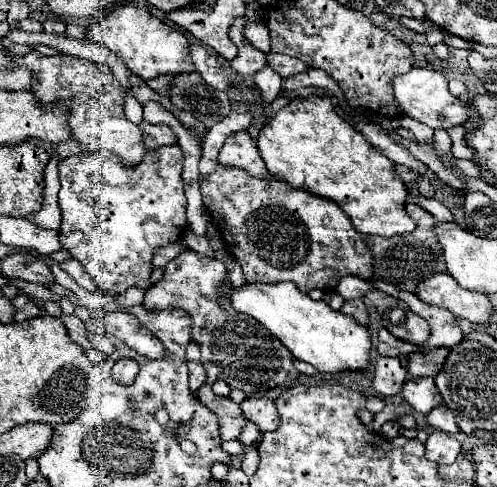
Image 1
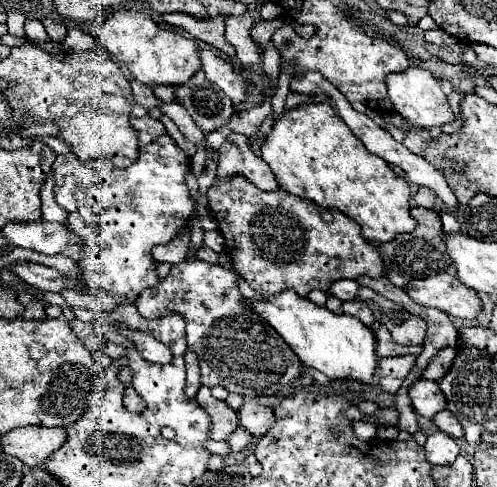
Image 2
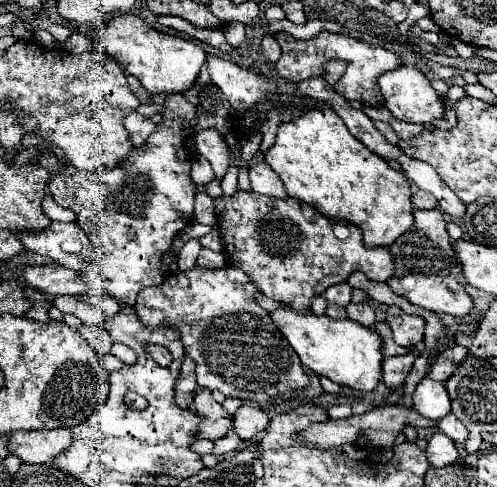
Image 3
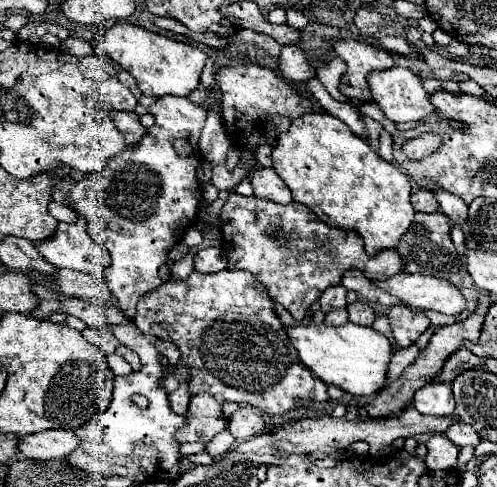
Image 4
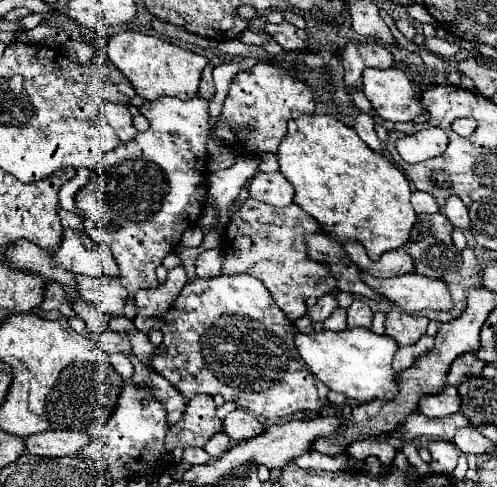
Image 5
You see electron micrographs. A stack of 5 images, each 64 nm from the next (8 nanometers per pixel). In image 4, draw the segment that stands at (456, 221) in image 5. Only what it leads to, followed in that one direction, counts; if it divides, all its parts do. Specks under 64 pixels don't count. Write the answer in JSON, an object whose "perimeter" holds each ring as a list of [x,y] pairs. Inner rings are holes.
{"perimeter":[[[434,188],[434,194],[436,194],[436,200],[440,204],[440,210],[450,220],[454,220],[456,224],[464,224],[466,222],[466,218],[468,218],[468,206],[458,196],[452,196],[452,194],[444,192],[442,188]]]}

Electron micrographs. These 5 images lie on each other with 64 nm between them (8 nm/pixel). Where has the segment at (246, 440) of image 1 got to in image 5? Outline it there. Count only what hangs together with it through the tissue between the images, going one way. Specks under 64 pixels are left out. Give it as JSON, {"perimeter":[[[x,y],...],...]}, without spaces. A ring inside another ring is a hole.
{"perimeter":[[[218,432],[216,436],[212,436],[212,438],[206,442],[204,450],[206,450],[210,456],[218,458],[222,452],[226,452],[226,450],[228,450],[228,446],[230,446],[228,436],[224,436],[224,432]]]}

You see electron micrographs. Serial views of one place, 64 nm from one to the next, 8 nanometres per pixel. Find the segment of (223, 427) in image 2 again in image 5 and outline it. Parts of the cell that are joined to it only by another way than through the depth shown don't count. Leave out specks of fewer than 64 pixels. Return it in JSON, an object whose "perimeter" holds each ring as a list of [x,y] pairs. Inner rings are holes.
{"perimeter":[[[198,394],[186,402],[184,416],[178,424],[174,424],[164,438],[164,448],[178,446],[204,446],[210,436],[222,430],[222,420],[216,416],[216,406],[212,396]]]}

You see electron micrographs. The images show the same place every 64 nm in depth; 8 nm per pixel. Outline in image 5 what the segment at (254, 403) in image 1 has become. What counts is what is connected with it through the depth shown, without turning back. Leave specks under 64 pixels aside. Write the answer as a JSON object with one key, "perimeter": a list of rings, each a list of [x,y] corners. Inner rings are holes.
{"perimeter":[[[236,408],[234,412],[230,412],[230,414],[224,418],[222,430],[224,430],[224,434],[230,436],[230,440],[238,442],[238,440],[250,440],[250,438],[258,436],[258,434],[264,430],[264,426],[262,426],[262,422],[260,422],[256,416],[252,416],[250,412]]]}

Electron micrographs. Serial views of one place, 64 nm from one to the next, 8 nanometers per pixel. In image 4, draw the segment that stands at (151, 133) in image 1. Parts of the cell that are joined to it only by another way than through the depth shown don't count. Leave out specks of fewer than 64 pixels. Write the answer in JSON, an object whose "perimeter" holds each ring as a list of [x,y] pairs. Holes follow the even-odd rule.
{"perimeter":[[[112,110],[112,120],[114,120],[116,128],[124,134],[126,144],[140,140],[140,136],[144,136],[144,132],[146,132],[146,128],[142,128],[142,124],[138,122],[138,116],[134,112]]]}

